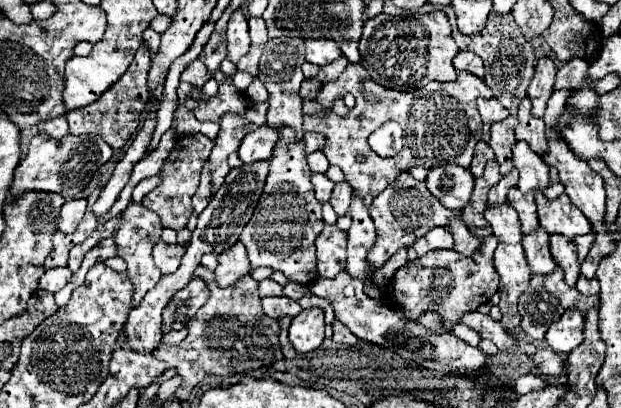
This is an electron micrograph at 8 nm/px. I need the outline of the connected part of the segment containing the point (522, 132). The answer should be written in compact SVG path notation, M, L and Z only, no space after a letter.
M528 97L520 103L518 125L516 125L516 139L526 141L530 145L530 149L536 151L538 155L544 155L544 151L548 151L546 125L544 125L542 119L532 115L532 105L530 105Z

